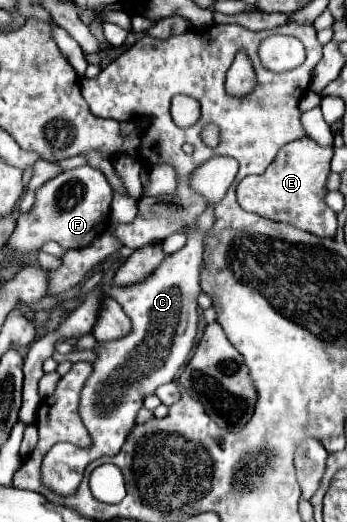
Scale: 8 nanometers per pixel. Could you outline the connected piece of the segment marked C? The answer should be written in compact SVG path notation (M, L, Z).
M208 207L202 215L198 215L196 219L196 229L188 235L186 245L168 255L162 263L162 267L158 267L158 271L154 271L154 275L150 275L150 279L136 283L134 287L122 287L116 289L110 283L102 283L102 289L116 299L122 309L126 311L126 315L132 319L132 333L124 339L118 341L110 341L110 343L102 343L102 349L98 349L98 359L92 363L94 373L90 375L90 379L86 381L84 389L82 389L82 397L80 397L80 417L86 425L86 429L92 435L92 447L74 447L68 443L58 443L54 445L44 459L44 471L42 471L42 479L44 483L54 489L60 495L70 495L76 491L78 483L82 481L84 469L88 463L92 463L94 459L102 457L102 455L116 455L130 431L130 427L136 423L136 413L142 407L142 401L146 395L152 395L156 391L156 387L170 383L176 373L182 369L182 365L188 361L194 343L196 343L196 335L198 335L198 295L200 295L200 267L202 267L202 255L204 255L204 233L214 225L214 209Z

